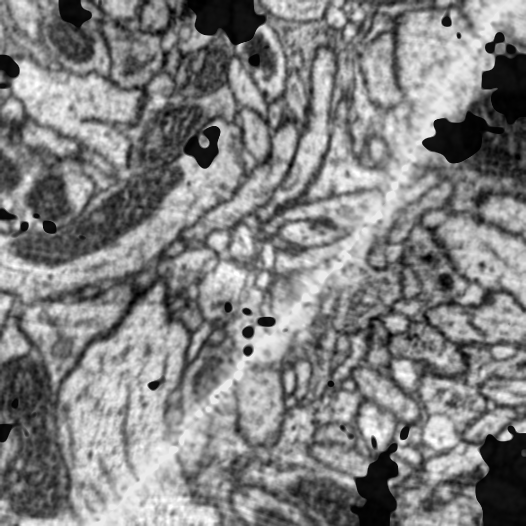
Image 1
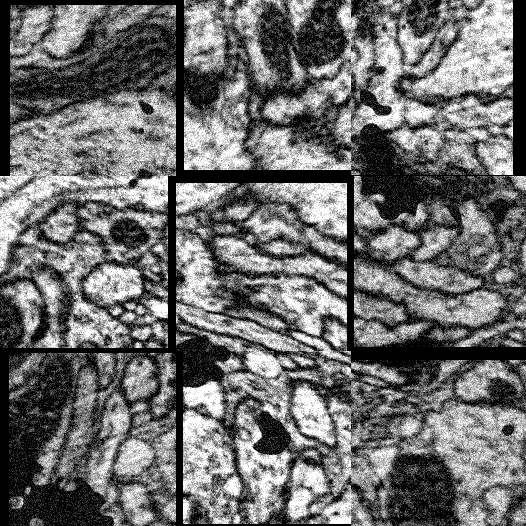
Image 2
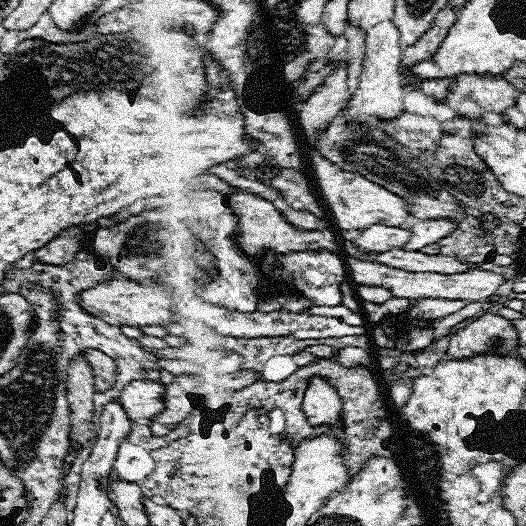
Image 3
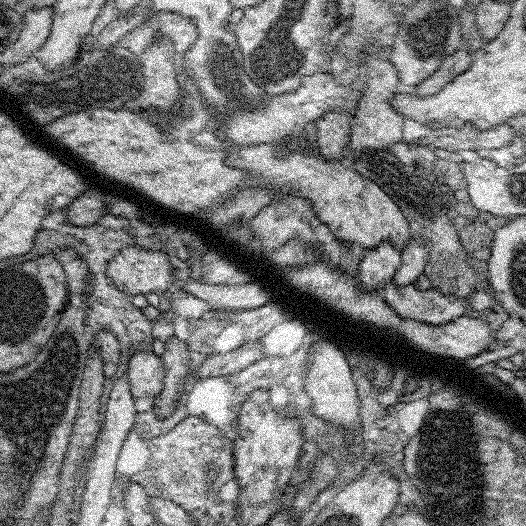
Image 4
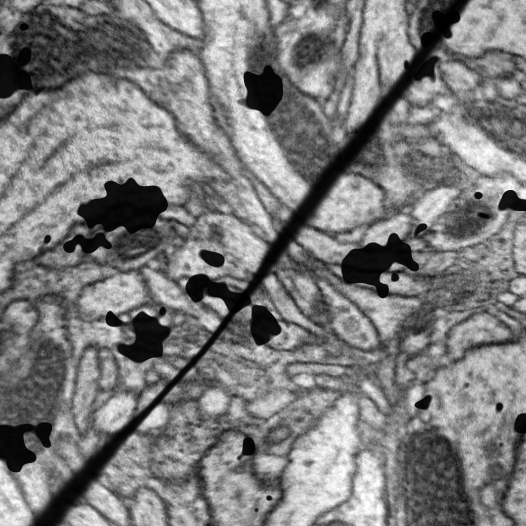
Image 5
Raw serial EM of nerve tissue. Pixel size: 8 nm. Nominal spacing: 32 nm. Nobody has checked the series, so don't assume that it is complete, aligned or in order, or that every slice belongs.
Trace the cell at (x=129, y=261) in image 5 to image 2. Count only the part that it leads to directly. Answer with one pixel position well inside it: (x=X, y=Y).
(x=127, y=236)

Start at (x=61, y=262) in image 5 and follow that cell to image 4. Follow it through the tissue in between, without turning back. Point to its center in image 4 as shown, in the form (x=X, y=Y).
(x=88, y=210)

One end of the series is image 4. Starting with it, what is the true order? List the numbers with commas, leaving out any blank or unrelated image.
4, 2, 3, 1, 5

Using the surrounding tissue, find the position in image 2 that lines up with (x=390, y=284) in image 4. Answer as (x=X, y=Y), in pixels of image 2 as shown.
(x=406, y=261)

